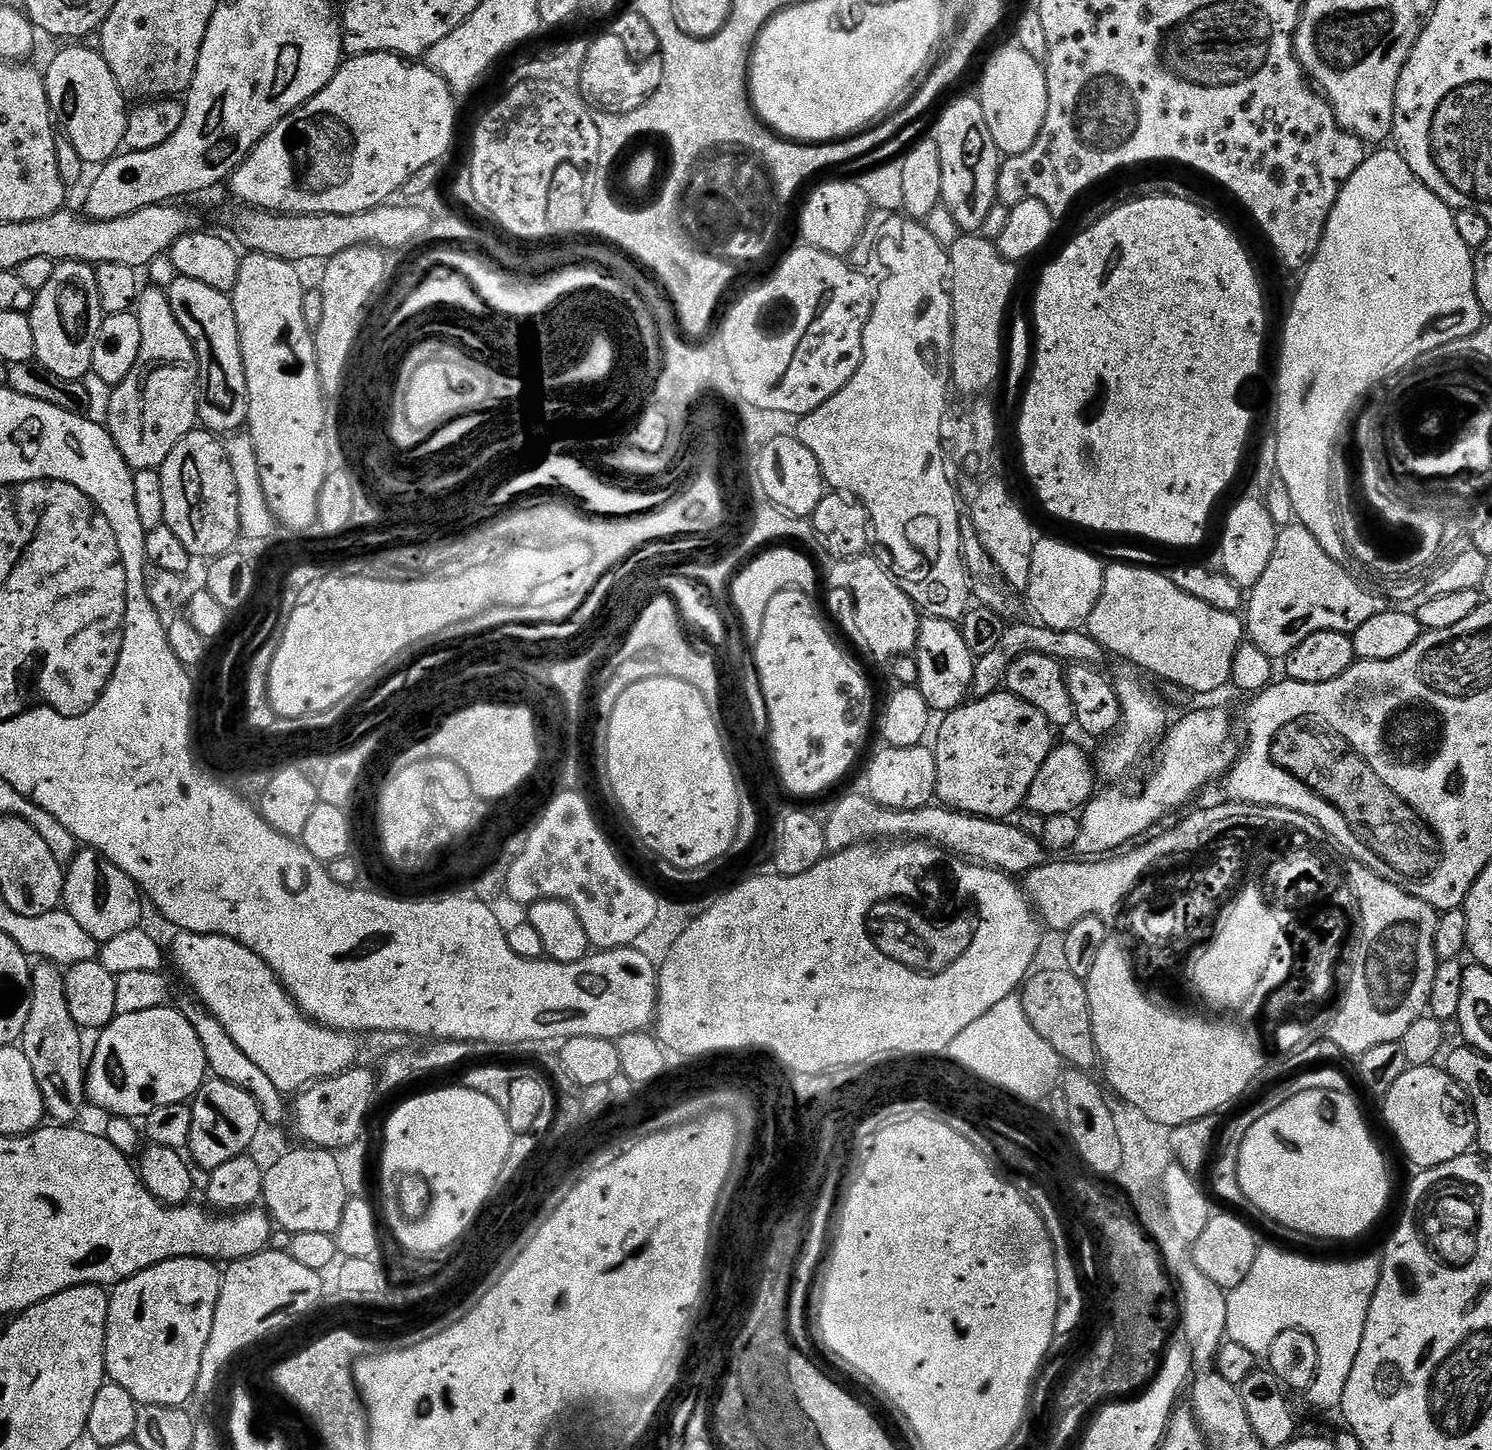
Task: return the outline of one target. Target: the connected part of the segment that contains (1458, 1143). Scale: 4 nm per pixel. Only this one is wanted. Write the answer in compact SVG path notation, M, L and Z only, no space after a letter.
M1427 1064L1421 1068L1408 1067L1390 1086L1388 1093L1382 1097L1384 1104L1384 1120L1392 1131L1394 1139L1400 1143L1404 1156L1412 1164L1417 1164L1417 1169L1437 1168L1459 1156L1469 1155L1470 1149L1476 1142L1476 1118L1470 1114L1469 1105L1466 1103L1466 1093L1450 1078L1443 1067Z

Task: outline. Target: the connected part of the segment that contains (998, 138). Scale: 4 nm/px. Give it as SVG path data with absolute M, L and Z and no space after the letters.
M1019 46L1002 49L984 68L978 99L990 138L994 138L994 146L1000 153L1010 157L1030 150L1030 146L1034 146L1034 138L1038 138L1042 130L1048 105L1043 63L1036 61Z

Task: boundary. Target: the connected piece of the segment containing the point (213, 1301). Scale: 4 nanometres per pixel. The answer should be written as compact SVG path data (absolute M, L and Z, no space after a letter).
M183 1256L162 1262L158 1266L150 1266L130 1279L111 1289L108 1297L108 1321L106 1322L106 1342L104 1343L104 1370L107 1379L113 1384L122 1386L130 1398L134 1398L137 1405L149 1404L150 1406L174 1406L179 1408L187 1405L195 1394L195 1384L198 1382L198 1370L202 1366L202 1354L206 1350L206 1342L210 1342L210 1330L214 1326L214 1310L218 1306L220 1281L222 1272L211 1260L204 1260L200 1256Z

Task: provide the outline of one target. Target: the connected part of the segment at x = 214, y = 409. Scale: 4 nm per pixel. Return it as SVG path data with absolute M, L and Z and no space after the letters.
M177 276L166 288L170 310L174 310L174 318L186 330L190 342L196 351L200 363L199 387L202 389L202 399L198 404L198 420L209 432L217 434L236 434L248 423L248 391L246 390L246 374L242 362L242 346L240 345L240 327L234 314L232 297L222 290L214 290L214 286L206 286L195 278Z

